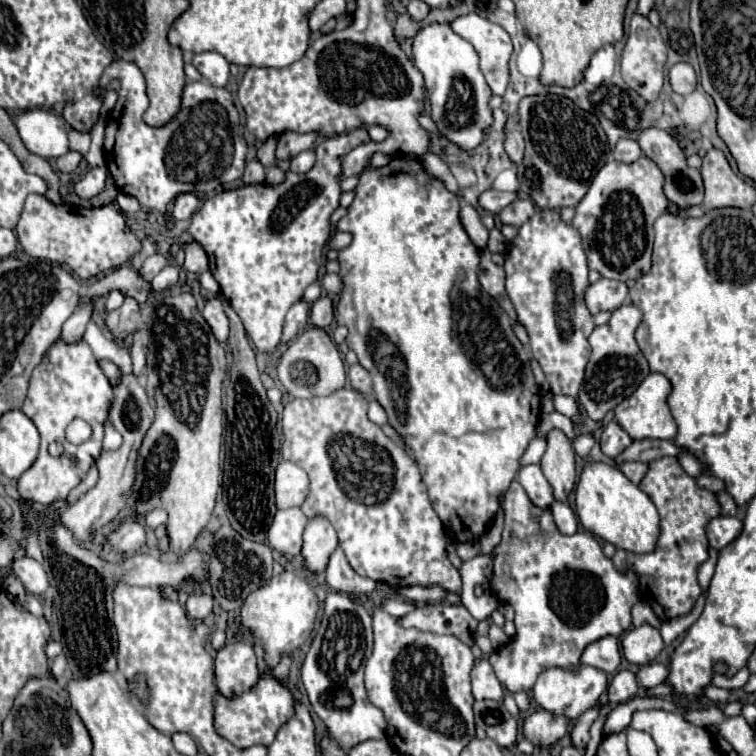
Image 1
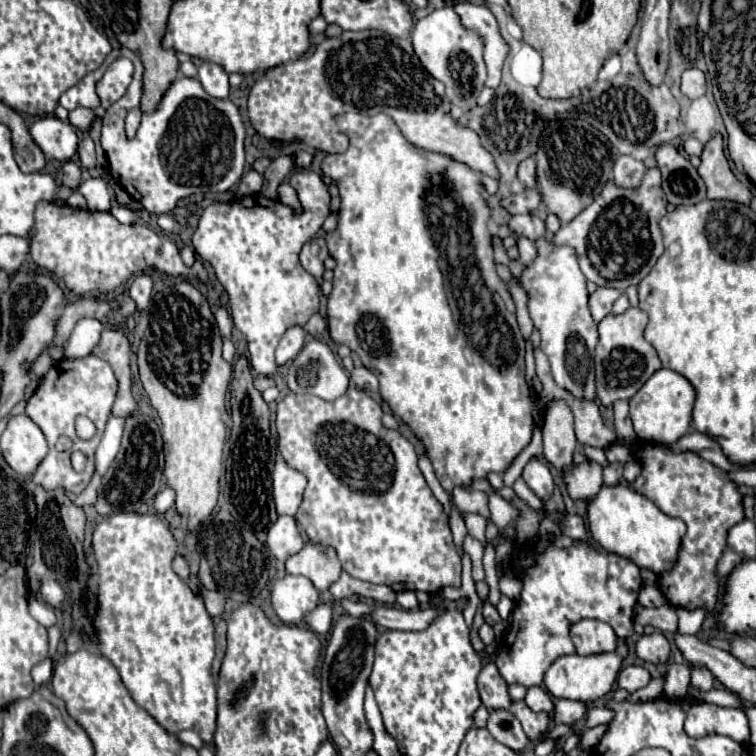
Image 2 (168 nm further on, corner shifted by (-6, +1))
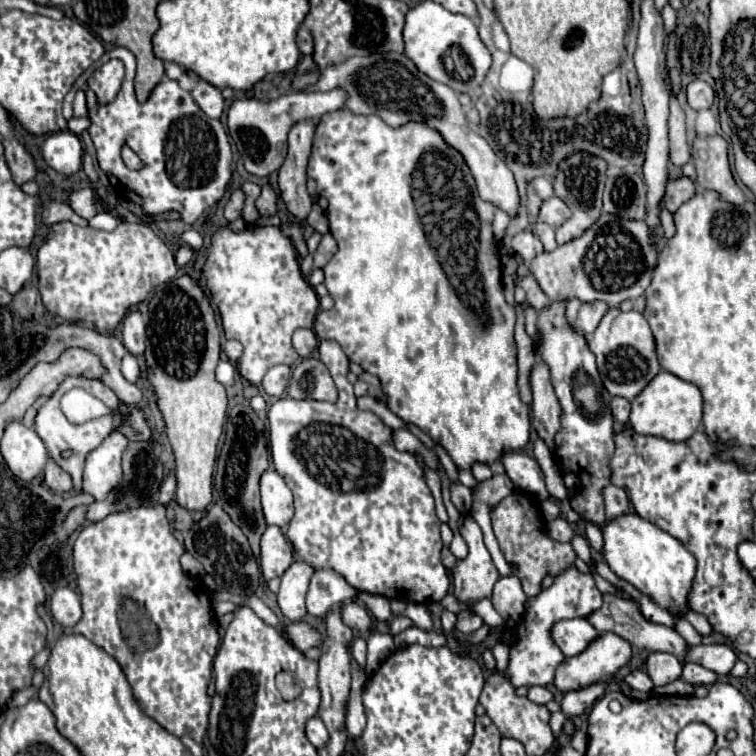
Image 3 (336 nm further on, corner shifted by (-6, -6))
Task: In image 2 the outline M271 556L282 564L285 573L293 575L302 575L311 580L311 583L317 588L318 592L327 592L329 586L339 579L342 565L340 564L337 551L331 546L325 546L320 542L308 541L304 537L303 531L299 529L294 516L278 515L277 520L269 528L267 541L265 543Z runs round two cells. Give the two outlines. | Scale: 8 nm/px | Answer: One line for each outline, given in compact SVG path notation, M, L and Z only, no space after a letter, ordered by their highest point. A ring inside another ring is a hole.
M278 515L275 523L269 528L265 545L271 556L277 556L279 563L283 564L290 556L300 552L306 541L294 516Z
M308 540L302 550L290 556L282 567L287 568L284 569L285 573L307 577L318 592L327 592L342 571L337 551L333 547Z

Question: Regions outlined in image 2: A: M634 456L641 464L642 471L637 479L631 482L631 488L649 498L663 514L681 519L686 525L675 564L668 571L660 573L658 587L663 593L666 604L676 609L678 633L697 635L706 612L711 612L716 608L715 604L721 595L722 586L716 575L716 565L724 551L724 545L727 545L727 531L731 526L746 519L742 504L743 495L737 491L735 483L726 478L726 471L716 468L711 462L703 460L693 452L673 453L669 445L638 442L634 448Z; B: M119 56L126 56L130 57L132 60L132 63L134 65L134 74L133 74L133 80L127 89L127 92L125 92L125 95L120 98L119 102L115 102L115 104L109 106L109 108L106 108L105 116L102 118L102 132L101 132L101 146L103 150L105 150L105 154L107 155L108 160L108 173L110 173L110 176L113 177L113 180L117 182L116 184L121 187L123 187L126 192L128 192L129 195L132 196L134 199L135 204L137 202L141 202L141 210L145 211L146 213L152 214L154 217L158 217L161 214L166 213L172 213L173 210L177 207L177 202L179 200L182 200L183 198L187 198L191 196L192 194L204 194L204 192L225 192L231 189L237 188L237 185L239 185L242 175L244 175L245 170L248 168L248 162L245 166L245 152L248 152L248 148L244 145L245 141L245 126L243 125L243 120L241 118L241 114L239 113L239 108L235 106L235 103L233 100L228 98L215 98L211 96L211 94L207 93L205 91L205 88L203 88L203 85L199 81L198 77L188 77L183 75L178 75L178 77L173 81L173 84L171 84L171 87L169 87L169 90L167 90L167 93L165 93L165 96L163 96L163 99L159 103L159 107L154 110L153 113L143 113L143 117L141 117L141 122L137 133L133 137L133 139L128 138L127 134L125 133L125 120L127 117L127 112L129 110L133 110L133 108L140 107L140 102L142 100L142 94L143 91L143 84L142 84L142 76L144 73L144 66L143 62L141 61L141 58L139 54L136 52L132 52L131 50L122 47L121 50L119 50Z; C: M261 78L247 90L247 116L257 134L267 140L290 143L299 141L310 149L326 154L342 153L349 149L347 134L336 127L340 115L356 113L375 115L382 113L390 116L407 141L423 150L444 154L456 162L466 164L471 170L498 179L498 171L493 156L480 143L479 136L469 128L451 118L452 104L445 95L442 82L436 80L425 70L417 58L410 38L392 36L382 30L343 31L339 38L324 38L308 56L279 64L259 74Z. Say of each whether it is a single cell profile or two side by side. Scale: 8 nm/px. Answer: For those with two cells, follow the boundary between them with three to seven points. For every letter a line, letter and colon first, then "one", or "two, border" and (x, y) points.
A: two, border (676, 609), (679, 607), (694, 609), (702, 606), (707, 611)
B: one
C: one

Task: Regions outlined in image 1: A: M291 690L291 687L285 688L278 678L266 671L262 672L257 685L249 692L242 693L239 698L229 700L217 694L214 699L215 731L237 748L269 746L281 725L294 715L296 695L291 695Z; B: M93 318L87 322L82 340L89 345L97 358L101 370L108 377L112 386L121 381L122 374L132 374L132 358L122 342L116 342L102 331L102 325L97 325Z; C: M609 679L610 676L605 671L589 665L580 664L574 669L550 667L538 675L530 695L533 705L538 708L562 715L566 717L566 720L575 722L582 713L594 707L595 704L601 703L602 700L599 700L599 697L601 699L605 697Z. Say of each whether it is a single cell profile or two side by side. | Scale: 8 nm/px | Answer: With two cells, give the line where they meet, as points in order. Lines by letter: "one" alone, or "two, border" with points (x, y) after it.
A: one
B: two, border (98, 360), (105, 358), (111, 360), (122, 373)
C: one

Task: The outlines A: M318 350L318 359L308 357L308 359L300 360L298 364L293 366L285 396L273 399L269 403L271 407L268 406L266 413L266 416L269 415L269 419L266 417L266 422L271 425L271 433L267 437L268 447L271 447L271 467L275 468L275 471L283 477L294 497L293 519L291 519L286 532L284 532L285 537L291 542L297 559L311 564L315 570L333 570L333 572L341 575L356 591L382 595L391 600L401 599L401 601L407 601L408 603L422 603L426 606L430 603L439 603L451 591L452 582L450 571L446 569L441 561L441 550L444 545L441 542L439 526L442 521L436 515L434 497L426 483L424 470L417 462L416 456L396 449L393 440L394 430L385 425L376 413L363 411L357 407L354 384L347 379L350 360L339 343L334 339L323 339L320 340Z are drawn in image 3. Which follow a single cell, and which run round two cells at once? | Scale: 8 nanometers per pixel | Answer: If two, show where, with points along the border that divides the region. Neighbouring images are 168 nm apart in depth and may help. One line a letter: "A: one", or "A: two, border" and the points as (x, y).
A: two, border (319, 358), (330, 371), (337, 389), (336, 400), (329, 402), (296, 399), (285, 395)

